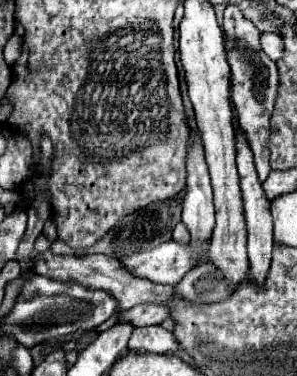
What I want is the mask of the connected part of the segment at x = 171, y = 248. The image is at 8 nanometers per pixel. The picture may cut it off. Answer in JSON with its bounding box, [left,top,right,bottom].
[118,240,198,284]

